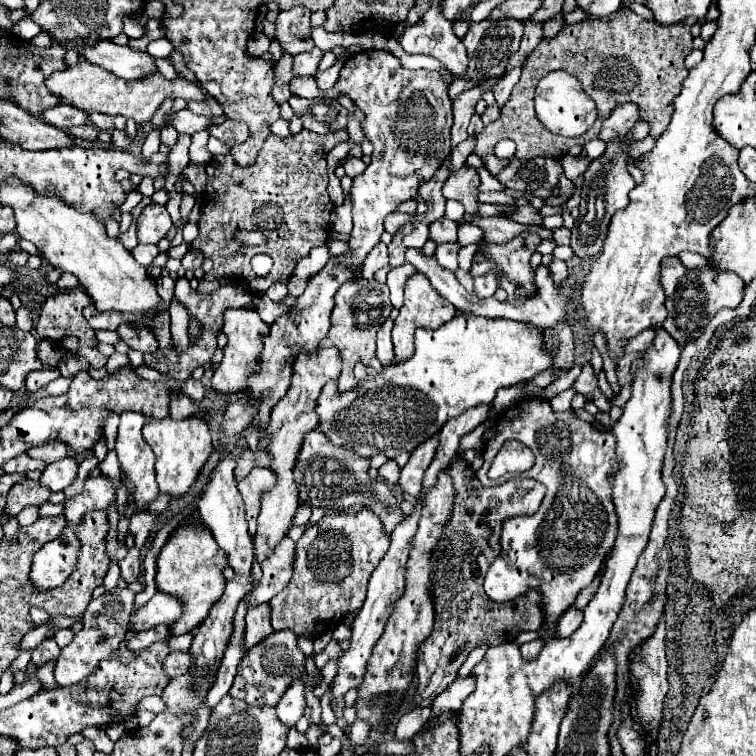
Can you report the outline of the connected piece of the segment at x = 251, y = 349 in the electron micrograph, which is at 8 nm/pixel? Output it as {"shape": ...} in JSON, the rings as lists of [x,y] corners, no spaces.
{"shape":[[[227,309],[225,311],[225,325],[223,333],[227,333],[227,345],[225,345],[225,357],[221,365],[215,369],[211,387],[217,393],[223,395],[237,395],[245,393],[247,389],[247,379],[253,373],[259,373],[259,361],[261,361],[261,351],[263,351],[263,337],[269,333],[269,325],[261,321],[255,309]]]}

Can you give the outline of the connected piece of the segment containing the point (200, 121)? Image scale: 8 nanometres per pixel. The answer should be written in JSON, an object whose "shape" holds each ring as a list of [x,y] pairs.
{"shape":[[[183,109],[175,115],[173,119],[173,127],[181,133],[189,133],[193,135],[195,131],[201,131],[201,129],[209,129],[213,123],[209,117],[201,117],[201,115],[193,115],[189,109]]]}

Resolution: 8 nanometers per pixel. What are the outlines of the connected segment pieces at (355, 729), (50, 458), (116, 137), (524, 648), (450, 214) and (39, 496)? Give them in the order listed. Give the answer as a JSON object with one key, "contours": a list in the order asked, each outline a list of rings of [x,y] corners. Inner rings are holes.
{"contours":[[[[355,721],[351,727],[349,727],[349,739],[353,743],[365,743],[369,737],[369,729],[365,729],[365,725],[361,725],[361,721]]],[[[51,441],[49,445],[43,445],[43,447],[37,447],[37,449],[29,449],[27,455],[33,457],[33,459],[41,459],[45,463],[55,463],[55,461],[67,457],[67,449],[65,449],[65,445],[61,445],[57,441]]],[[[113,129],[113,131],[111,131],[111,143],[113,143],[113,147],[117,147],[117,149],[127,149],[133,141],[129,141],[129,139],[127,139],[125,131]]],[[[535,639],[535,641],[523,643],[519,649],[521,649],[521,657],[523,659],[535,659],[539,655],[539,651],[543,649],[543,639]]],[[[447,200],[444,213],[445,217],[457,222],[463,217],[463,215],[464,215],[464,207],[460,202],[455,200]]],[[[23,479],[21,483],[17,483],[17,485],[13,485],[9,489],[5,513],[17,515],[21,509],[25,509],[29,505],[37,505],[39,507],[49,499],[49,495],[51,495],[51,491],[45,485],[41,485],[39,481]]]]}

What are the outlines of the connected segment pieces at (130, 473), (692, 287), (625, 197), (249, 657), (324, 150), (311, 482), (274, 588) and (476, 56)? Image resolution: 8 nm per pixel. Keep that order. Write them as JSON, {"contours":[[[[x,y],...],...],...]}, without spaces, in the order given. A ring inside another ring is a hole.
{"contours":[[[[123,413],[115,445],[115,451],[119,455],[119,465],[123,471],[121,483],[123,485],[127,481],[135,483],[133,497],[137,503],[137,511],[145,511],[147,503],[151,503],[159,495],[153,473],[155,457],[141,435],[143,423],[145,417],[141,417],[141,413]]],[[[709,263],[705,267],[701,267],[701,269],[689,269],[681,277],[673,297],[667,297],[667,301],[665,301],[667,319],[663,323],[663,329],[681,347],[685,347],[689,341],[695,341],[703,333],[703,329],[707,327],[707,323],[715,317],[715,313],[719,309],[725,309],[725,307],[735,309],[741,303],[743,293],[745,293],[745,283],[737,273],[719,271],[719,269],[711,267]]],[[[629,137],[607,143],[605,153],[599,159],[595,159],[589,165],[589,169],[583,173],[585,185],[581,191],[581,205],[579,205],[581,213],[575,219],[575,227],[571,229],[571,249],[573,249],[575,257],[579,257],[579,259],[595,257],[597,253],[601,253],[603,241],[607,237],[607,225],[609,225],[613,213],[629,203],[629,191],[635,187],[635,181],[627,171],[629,143],[633,143],[633,139],[629,139]]],[[[277,631],[271,633],[261,645],[255,645],[245,657],[241,659],[241,665],[237,667],[237,675],[231,687],[231,695],[235,699],[243,699],[249,705],[269,705],[275,707],[285,693],[285,689],[291,685],[293,679],[301,675],[301,669],[305,667],[305,655],[297,647],[297,635],[293,631]]],[[[346,129],[318,135],[301,131],[291,137],[269,135],[257,153],[255,165],[239,167],[233,157],[213,157],[207,165],[207,187],[203,193],[203,213],[199,219],[199,237],[191,249],[201,251],[215,263],[213,277],[225,281],[249,281],[253,275],[251,259],[257,253],[273,257],[273,269],[267,275],[271,281],[287,281],[301,257],[307,257],[311,247],[323,245],[329,237],[329,217],[333,203],[327,195],[327,153],[348,140]],[[235,231],[261,231],[265,243],[259,247],[243,247],[235,241]]],[[[313,431],[309,433],[309,437],[305,437],[295,477],[301,489],[301,501],[309,503],[311,507],[329,507],[329,509],[349,509],[355,505],[367,507],[381,519],[387,535],[391,535],[393,529],[403,521],[399,495],[395,495],[393,489],[381,477],[379,479],[369,477],[369,459],[357,455],[349,447],[333,445],[321,431]]],[[[285,537],[277,545],[273,555],[261,565],[263,577],[259,579],[259,585],[247,595],[247,607],[249,609],[253,609],[261,603],[267,603],[281,589],[285,589],[285,585],[289,583],[289,579],[293,575],[293,569],[291,569],[293,549],[295,549],[295,543],[291,541],[291,537]]],[[[485,19],[481,23],[471,23],[463,43],[469,49],[469,81],[477,81],[477,77],[501,77],[507,69],[509,55],[515,55],[519,49],[519,41],[523,37],[523,21],[517,19]]]]}

